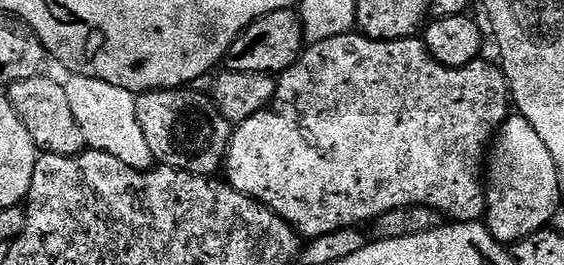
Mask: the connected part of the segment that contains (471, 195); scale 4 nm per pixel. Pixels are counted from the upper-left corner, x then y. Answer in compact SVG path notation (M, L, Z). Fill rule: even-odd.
M349 34L338 38L326 38L317 44L309 43L300 55L298 63L279 73L272 103L258 114L246 118L246 122L235 125L232 141L228 144L228 153L224 155L222 172L223 175L228 175L225 176L226 183L252 200L265 204L271 212L281 216L304 238L315 238L322 234L330 234L334 230L364 226L367 220L368 223L374 222L390 210L415 204L433 208L441 217L452 222L471 224L479 221L486 212L486 184L482 179L486 172L486 153L496 133L500 131L500 125L510 115L508 79L503 71L493 64L487 64L484 58L477 58L465 68L447 68L428 53L428 47L420 38L371 40L363 34Z

